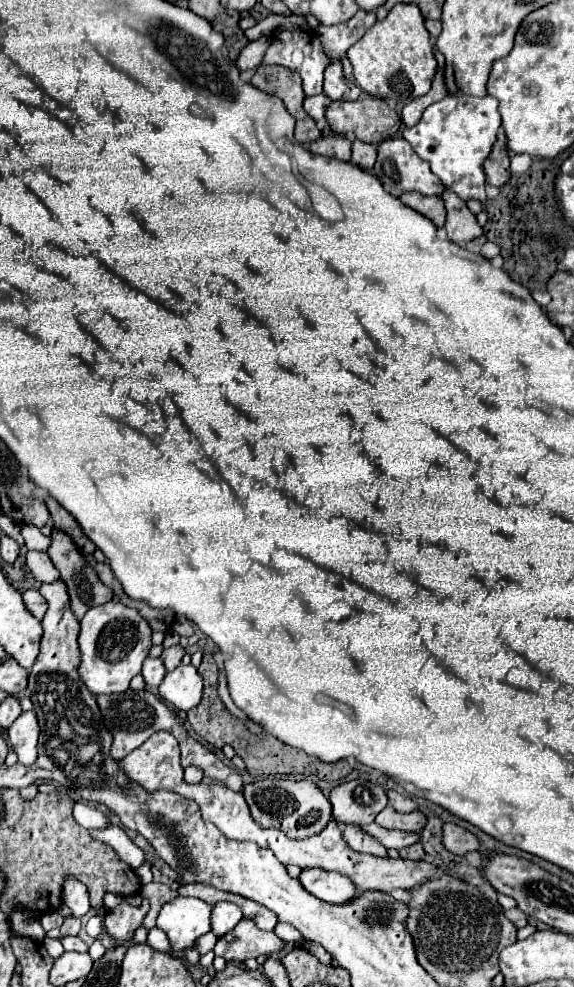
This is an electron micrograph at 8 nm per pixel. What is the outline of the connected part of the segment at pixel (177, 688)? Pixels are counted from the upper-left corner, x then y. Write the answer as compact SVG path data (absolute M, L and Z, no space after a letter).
M178 665L174 671L166 673L158 691L160 697L176 709L190 711L202 699L202 677L192 665Z

